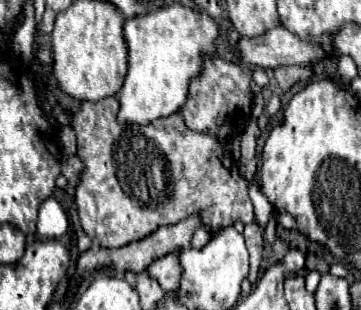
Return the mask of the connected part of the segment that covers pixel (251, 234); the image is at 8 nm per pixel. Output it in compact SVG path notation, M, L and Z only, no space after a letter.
M252 222L244 226L244 238L246 238L246 248L248 248L250 256L250 271L248 279L252 286L255 286L258 277L258 266L262 260L262 248L264 248L264 232L262 228Z

